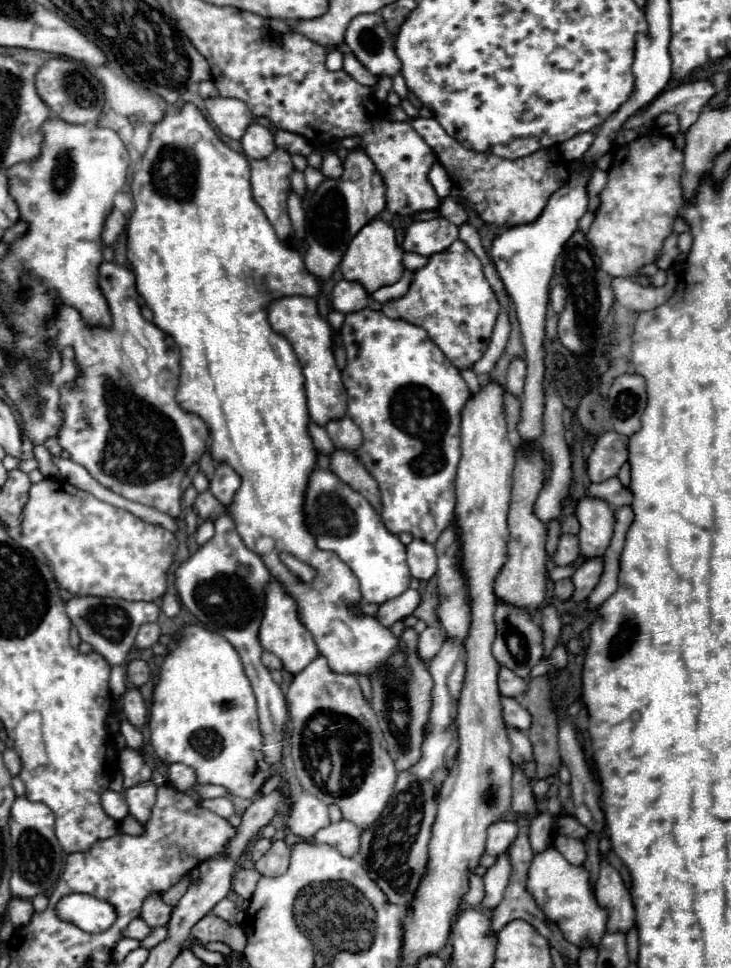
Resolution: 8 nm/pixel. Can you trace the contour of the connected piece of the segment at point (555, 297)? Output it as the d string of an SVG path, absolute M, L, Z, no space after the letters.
M555 286L555 288L551 290L551 294L549 294L549 304L551 304L551 308L553 308L557 314L565 308L565 296L567 296L567 292L565 292L563 286Z

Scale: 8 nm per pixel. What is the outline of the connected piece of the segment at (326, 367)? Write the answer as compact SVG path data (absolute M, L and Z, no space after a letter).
M281 296L271 302L269 306L269 322L275 332L283 334L299 360L299 366L305 376L305 390L307 390L307 406L311 420L319 426L325 426L329 420L343 418L347 414L347 392L341 382L341 370L337 368L331 342L333 342L333 328L327 318L321 318L317 310L317 300L309 296Z

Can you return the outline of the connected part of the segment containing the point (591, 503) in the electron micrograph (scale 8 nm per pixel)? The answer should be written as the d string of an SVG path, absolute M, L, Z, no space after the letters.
M583 498L577 502L575 514L581 524L581 530L577 534L581 556L587 560L601 558L613 536L613 510L603 500Z

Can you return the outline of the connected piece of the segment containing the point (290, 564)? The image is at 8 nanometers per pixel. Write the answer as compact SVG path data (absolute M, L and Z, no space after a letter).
M279 554L279 558L281 558L281 562L303 582L303 584L311 584L313 580L315 580L315 576L317 576L317 572L315 572L315 568L311 568L309 564L305 564L305 562L301 562L299 558L295 558L295 556L291 556L291 554Z

